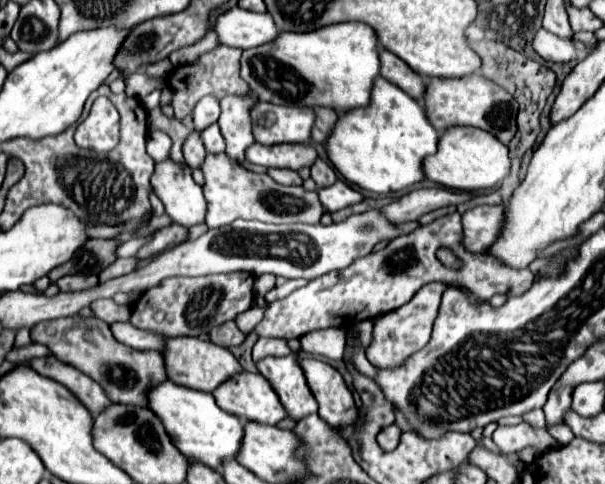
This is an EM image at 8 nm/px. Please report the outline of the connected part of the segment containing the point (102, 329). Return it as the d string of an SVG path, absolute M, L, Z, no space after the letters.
M59 318L51 320L49 324L37 324L31 330L31 340L37 344L45 344L51 348L55 358L59 358L65 364L75 366L83 374L91 376L95 382L103 384L107 388L107 396L119 404L131 404L147 408L149 392L153 386L167 382L167 370L165 370L165 358L161 352L155 350L133 350L121 342L115 340L111 334L109 324L105 324L99 318Z

